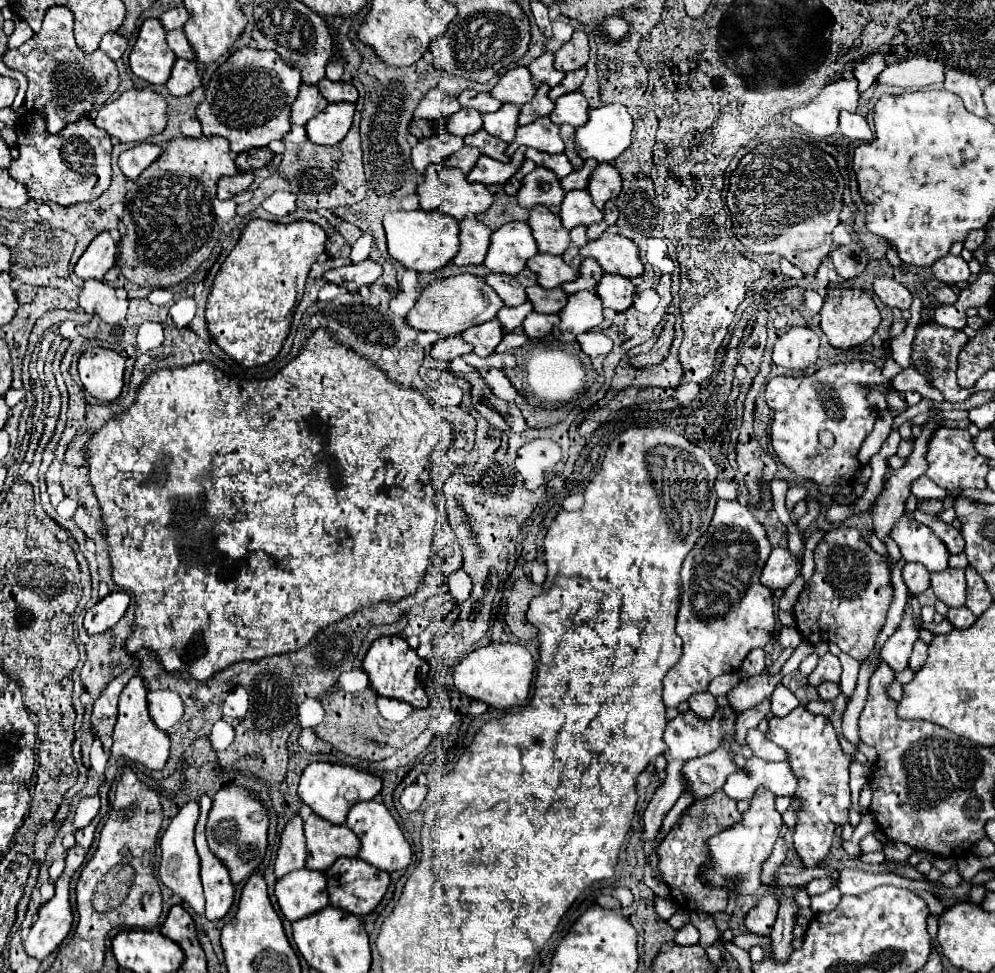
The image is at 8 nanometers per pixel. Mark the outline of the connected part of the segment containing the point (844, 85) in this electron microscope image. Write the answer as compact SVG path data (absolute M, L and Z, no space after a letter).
M839 79L825 85L805 107L793 109L791 121L813 137L829 137L837 133L839 113L843 109L855 111L857 101L857 83L853 79Z

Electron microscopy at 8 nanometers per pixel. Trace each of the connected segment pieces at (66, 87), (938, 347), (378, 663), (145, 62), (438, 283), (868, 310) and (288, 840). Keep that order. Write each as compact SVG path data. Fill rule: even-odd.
M51 7L43 19L43 29L17 49L9 49L3 61L27 77L25 109L37 111L47 125L47 133L57 135L67 123L89 117L103 107L119 87L117 67L103 51L83 53L73 37L73 13L67 7Z
M935 321L921 325L917 329L917 337L913 341L913 361L917 363L917 371L919 373L929 373L935 387L945 395L947 401L965 401L973 395L973 389L961 389L955 381L955 371L957 371L957 355L963 349L963 345L967 343L967 335L959 329L949 329L943 327Z
M397 635L395 637L379 637L371 645L371 649L367 651L367 655L363 659L363 669L369 675L369 683L377 691L377 695L405 701L405 703L413 705L415 709L427 707L429 699L427 699L425 691L423 691L420 680L427 677L429 665L423 659L417 657L415 649L411 649L405 639L401 639Z
M147 19L139 29L137 43L129 57L131 71L147 83L165 85L171 75L173 63L175 53L165 41L163 25L159 23L159 19Z
M457 275L449 279L435 279L427 285L427 291L417 299L417 303L407 313L407 323L417 331L435 331L439 337L461 335L467 327L481 325L497 317L503 301L481 277L475 275Z
M843 287L831 289L827 293L823 309L821 309L819 315L821 315L821 321L819 321L821 331L829 337L831 345L841 349L841 351L863 345L867 339L873 337L873 333L875 333L875 329L881 321L879 309L869 293L865 293L861 289L843 289Z
M293 815L281 833L279 851L275 859L277 879L281 879L283 875L295 869L303 869L305 857L307 857L307 849L305 849L305 835L303 835L303 819L299 815Z

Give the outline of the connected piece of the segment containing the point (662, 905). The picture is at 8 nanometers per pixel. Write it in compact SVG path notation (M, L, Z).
M655 897L653 905L655 905L655 913L661 919L669 919L677 911L677 905L675 905L675 901L671 897Z

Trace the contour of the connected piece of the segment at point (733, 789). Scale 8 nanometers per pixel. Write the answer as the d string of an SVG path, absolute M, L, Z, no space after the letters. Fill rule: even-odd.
M759 757L747 759L745 767L739 769L735 775L729 775L727 783L723 785L725 795L731 799L751 799L757 787L767 787L775 795L795 795L797 777L791 771L789 763L769 763Z

